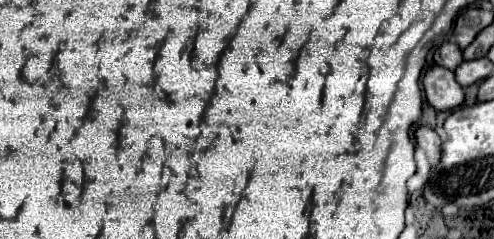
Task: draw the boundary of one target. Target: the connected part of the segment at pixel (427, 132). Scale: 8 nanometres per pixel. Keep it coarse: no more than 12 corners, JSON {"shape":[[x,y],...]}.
{"shape":[[418,128],[418,146],[438,164],[442,142],[432,128]]}

